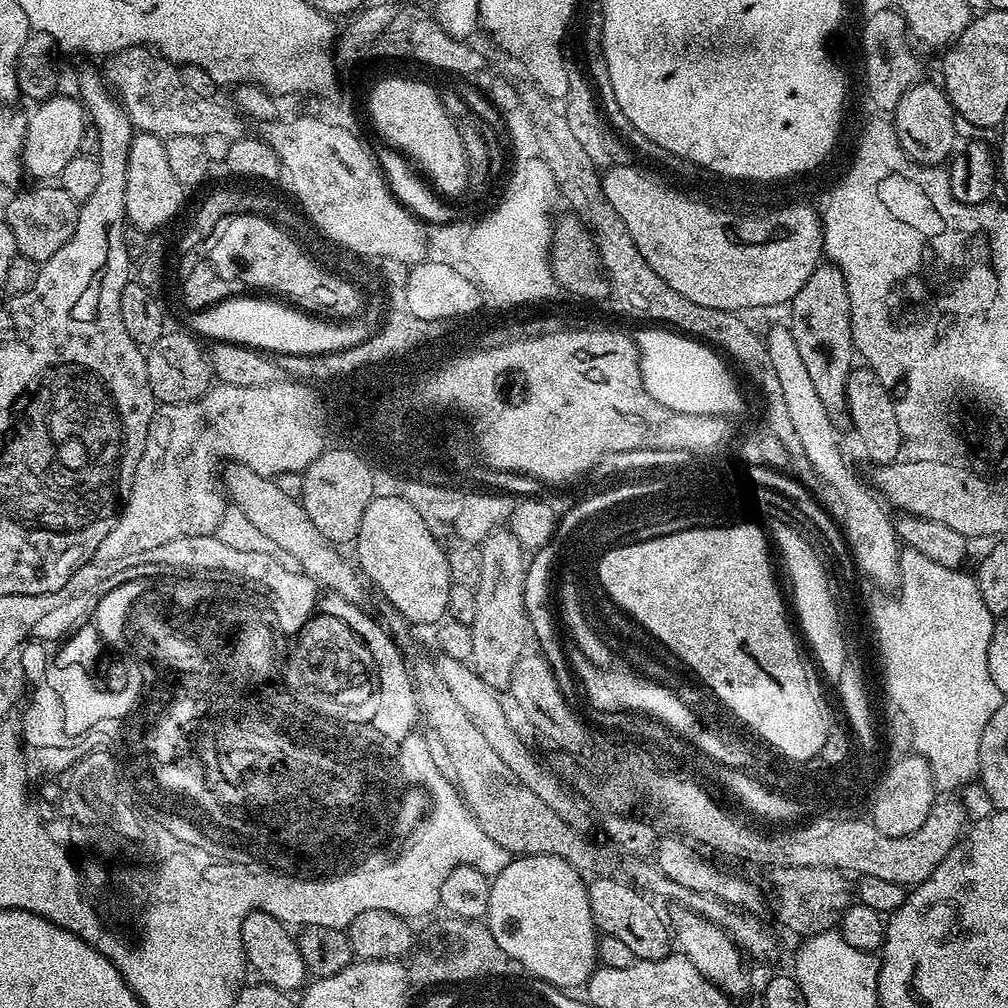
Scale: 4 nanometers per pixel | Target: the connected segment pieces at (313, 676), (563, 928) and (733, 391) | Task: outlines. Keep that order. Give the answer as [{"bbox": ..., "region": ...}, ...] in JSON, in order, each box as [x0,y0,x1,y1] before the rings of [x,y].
[{"bbox":[283,614,380,726],"region":[[[323,614],[313,615],[296,636],[286,659],[283,662],[283,687],[309,712],[325,716],[327,720],[339,720],[341,724],[355,726],[371,725],[374,714],[380,705],[380,683],[375,666],[366,662],[366,653],[362,638],[346,626],[346,622],[338,622],[338,618],[330,618]]]},{"bbox":[486,856,598,989],"region":[[[516,856],[515,858],[509,859],[508,865],[506,865],[506,867],[504,867],[497,876],[491,877],[490,881],[491,884],[489,886],[489,904],[488,911],[486,913],[486,923],[488,928],[491,930],[495,941],[502,946],[502,950],[504,950],[510,958],[516,961],[517,965],[519,965],[519,967],[529,976],[534,976],[540,980],[544,980],[558,989],[583,989],[585,985],[587,985],[589,978],[592,977],[593,972],[595,972],[598,967],[598,961],[596,959],[598,929],[594,922],[594,918],[590,914],[588,884],[581,872],[579,872],[579,870],[577,870],[574,866],[570,866],[570,862],[566,862],[557,856]]]},{"bbox":[632,326,742,418],"region":[[[664,326],[642,327],[633,331],[632,337],[640,350],[639,368],[643,385],[655,401],[684,414],[726,418],[739,410],[742,396],[736,380],[726,366],[727,361],[713,347]]]}]

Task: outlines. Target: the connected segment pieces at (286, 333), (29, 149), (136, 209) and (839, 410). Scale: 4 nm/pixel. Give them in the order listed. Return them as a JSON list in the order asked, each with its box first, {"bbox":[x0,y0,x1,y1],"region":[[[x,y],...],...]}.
[{"bbox":[191,295,370,355],"region":[[[237,295],[231,300],[223,300],[221,304],[215,304],[212,308],[206,308],[202,312],[191,313],[191,331],[197,337],[209,336],[212,342],[227,342],[230,344],[246,344],[249,348],[263,350],[268,354],[288,353],[290,355],[318,355],[323,352],[336,352],[344,348],[354,347],[362,343],[370,335],[370,328],[364,324],[352,324],[356,322],[333,322],[328,318],[317,318],[299,307],[289,306],[287,303],[275,304],[272,300],[255,300],[252,296]]]},{"bbox":[24,94,86,182],"region":[[[57,94],[49,100],[41,100],[28,116],[24,135],[24,171],[36,182],[52,182],[62,174],[66,162],[80,155],[82,134],[86,127],[86,113],[83,104],[75,95]]]},{"bbox":[126,133,186,234],"region":[[[137,133],[131,142],[126,170],[127,221],[142,234],[155,232],[156,224],[166,220],[176,206],[186,201],[182,184],[170,171],[166,161],[164,140],[148,133]]]},{"bbox":[790,263,856,423],"region":[[[821,263],[814,274],[807,279],[806,285],[790,302],[791,336],[798,345],[798,354],[813,380],[814,390],[818,393],[827,414],[833,422],[841,423],[847,415],[846,390],[849,374],[854,369],[856,358],[850,322],[849,292],[846,290],[845,276],[839,267]]]}]

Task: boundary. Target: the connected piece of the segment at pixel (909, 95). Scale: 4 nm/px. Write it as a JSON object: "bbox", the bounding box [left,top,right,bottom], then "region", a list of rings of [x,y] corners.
{"bbox":[890,82,958,166],"region":[[[918,82],[910,90],[906,90],[906,94],[902,94],[902,102],[898,102],[895,112],[891,113],[890,123],[898,134],[902,150],[913,164],[940,166],[957,151],[958,117],[943,87],[939,83],[924,83]]]}

